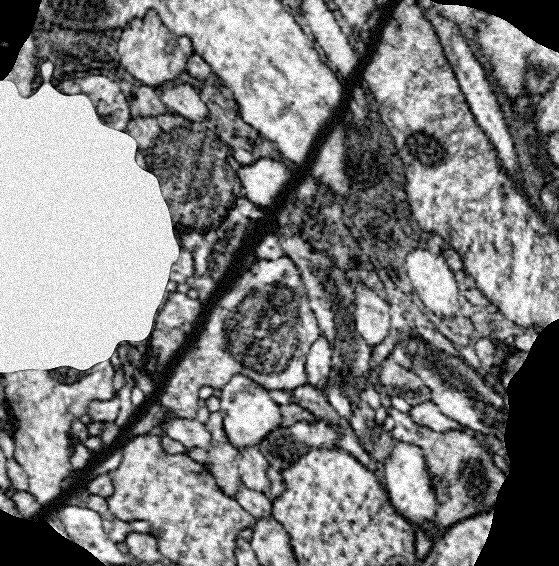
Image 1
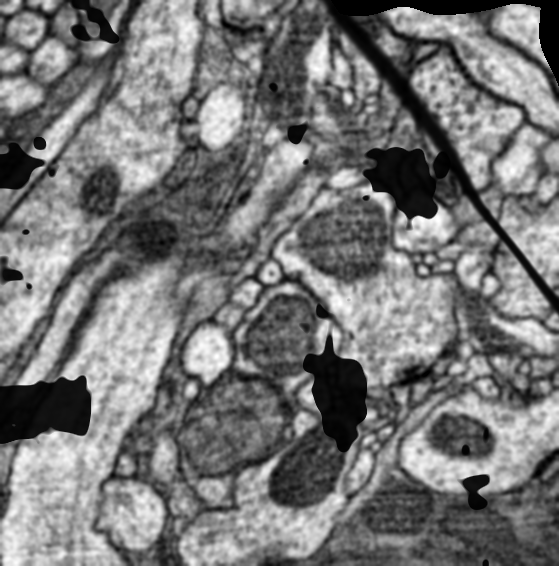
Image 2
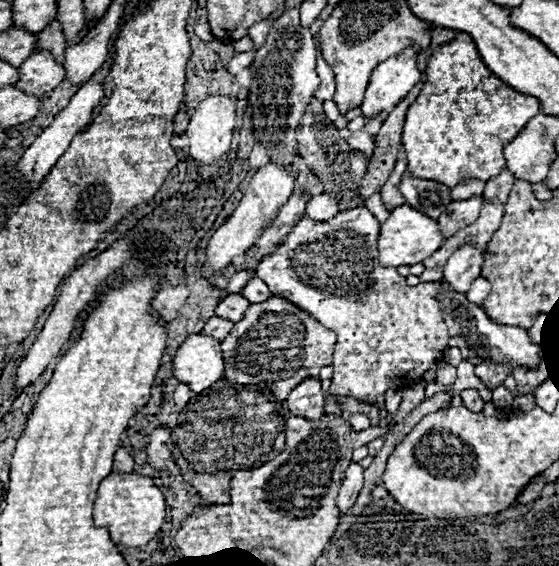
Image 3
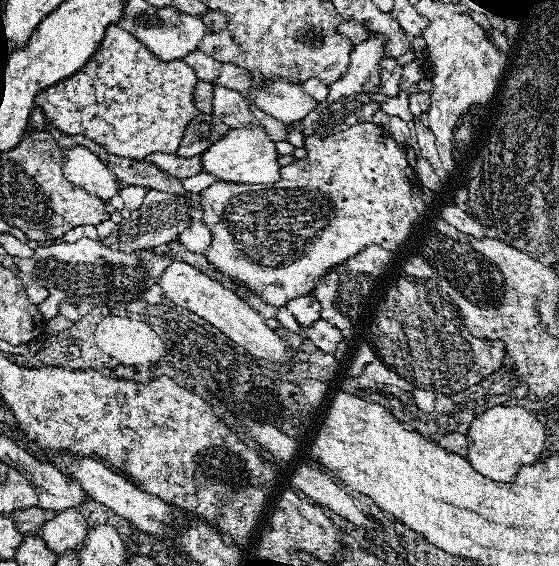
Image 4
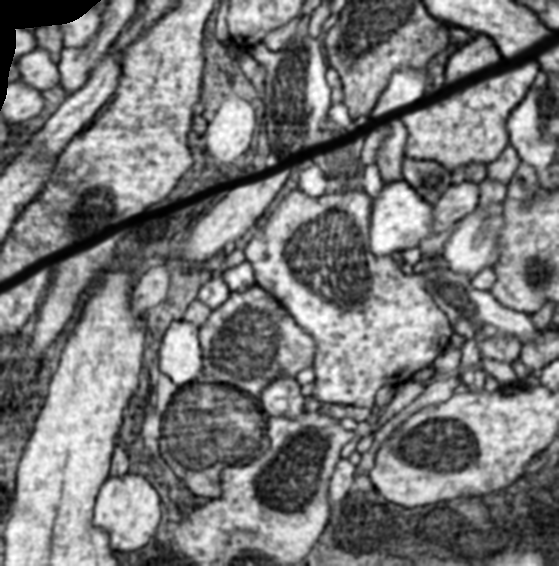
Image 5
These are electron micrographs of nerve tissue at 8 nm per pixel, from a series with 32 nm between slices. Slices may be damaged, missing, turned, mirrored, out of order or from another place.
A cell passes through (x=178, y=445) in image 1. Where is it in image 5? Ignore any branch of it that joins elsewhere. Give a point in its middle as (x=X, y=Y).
(x=485, y=279)

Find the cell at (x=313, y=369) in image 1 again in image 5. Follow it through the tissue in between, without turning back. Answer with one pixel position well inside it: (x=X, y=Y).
(x=313, y=181)

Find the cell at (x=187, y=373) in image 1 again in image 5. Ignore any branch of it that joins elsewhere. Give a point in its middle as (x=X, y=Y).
(x=378, y=332)

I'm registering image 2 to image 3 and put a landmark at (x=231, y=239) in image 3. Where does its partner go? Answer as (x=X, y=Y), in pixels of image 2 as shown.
(x=246, y=219)

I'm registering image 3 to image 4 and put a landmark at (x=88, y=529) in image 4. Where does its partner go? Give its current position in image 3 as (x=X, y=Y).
(x=43, y=92)

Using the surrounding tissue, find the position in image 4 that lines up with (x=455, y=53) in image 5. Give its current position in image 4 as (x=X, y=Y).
(x=53, y=124)

